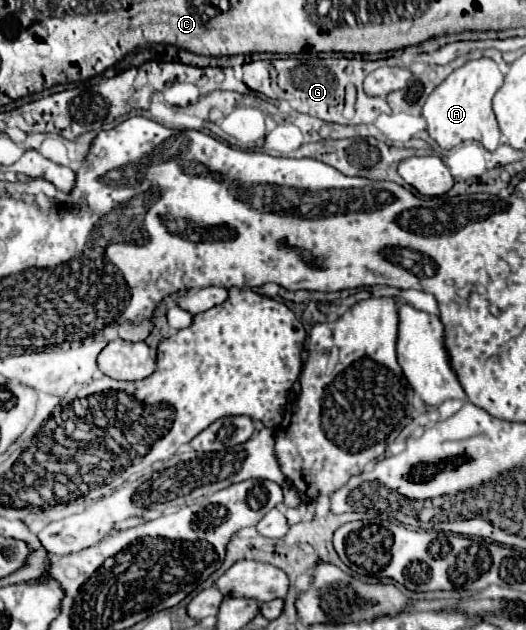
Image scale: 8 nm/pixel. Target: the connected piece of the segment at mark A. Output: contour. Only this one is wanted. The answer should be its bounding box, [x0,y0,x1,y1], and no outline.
[423,59,505,151]

